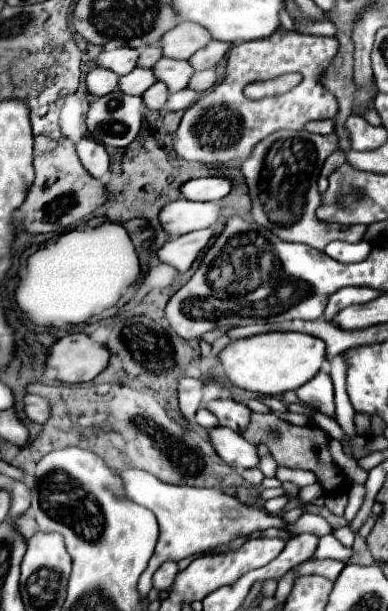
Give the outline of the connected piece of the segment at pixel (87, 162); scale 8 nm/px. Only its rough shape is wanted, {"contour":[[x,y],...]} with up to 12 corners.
{"contour":[[82,139],[76,145],[82,167],[102,179],[108,153],[102,143]]}

